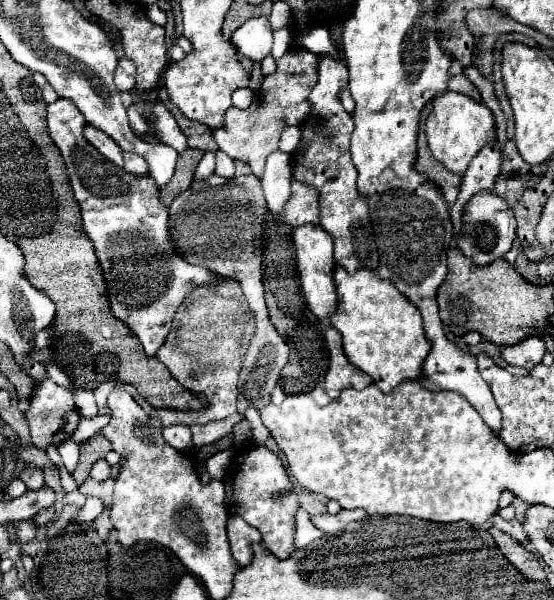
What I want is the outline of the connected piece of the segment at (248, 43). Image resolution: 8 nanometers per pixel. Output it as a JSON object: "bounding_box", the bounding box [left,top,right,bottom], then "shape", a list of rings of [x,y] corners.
{"bounding_box":[232,17,272,61],"shape":[[[266,17],[248,19],[232,35],[232,45],[236,51],[252,61],[262,61],[272,49],[272,29]]]}

